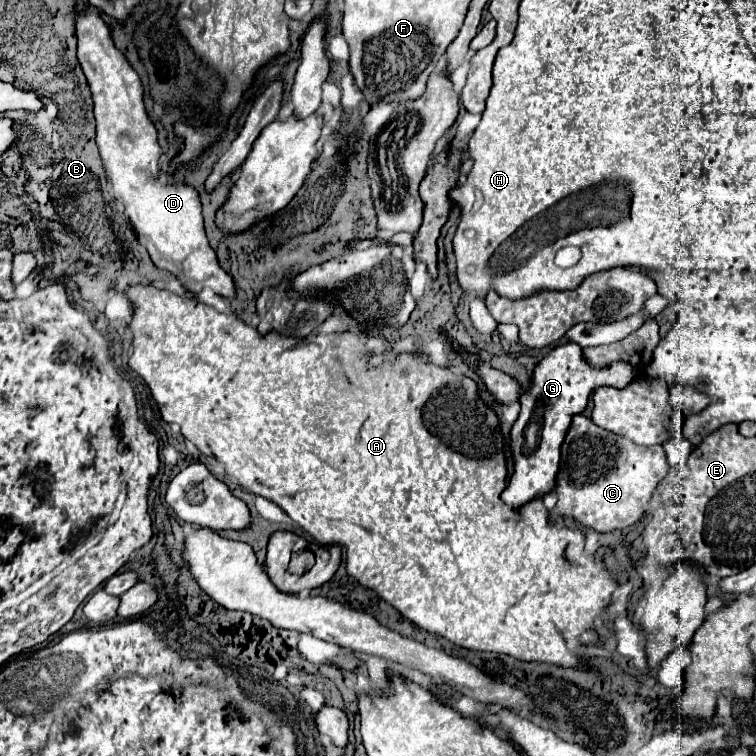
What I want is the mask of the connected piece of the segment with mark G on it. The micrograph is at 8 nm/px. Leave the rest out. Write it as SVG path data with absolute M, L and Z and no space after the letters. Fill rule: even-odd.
M566 342L556 346L548 356L544 356L530 378L530 388L520 396L520 416L512 426L512 452L514 452L514 474L508 488L502 492L502 500L520 508L528 500L548 494L556 484L556 472L560 464L560 446L570 428L572 416L580 414L592 390L600 386L624 388L636 378L636 366L628 362L612 362L610 366L596 368L588 364L582 346Z

